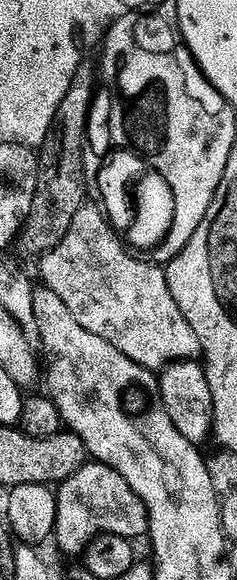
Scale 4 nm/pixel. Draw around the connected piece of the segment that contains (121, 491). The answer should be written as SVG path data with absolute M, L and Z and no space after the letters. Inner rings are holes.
M89 461L82 470L59 484L56 509L62 509L62 521L72 521L78 513L86 521L86 541L99 535L117 535L139 541L148 535L148 510L144 502L130 489L127 481L102 461Z

